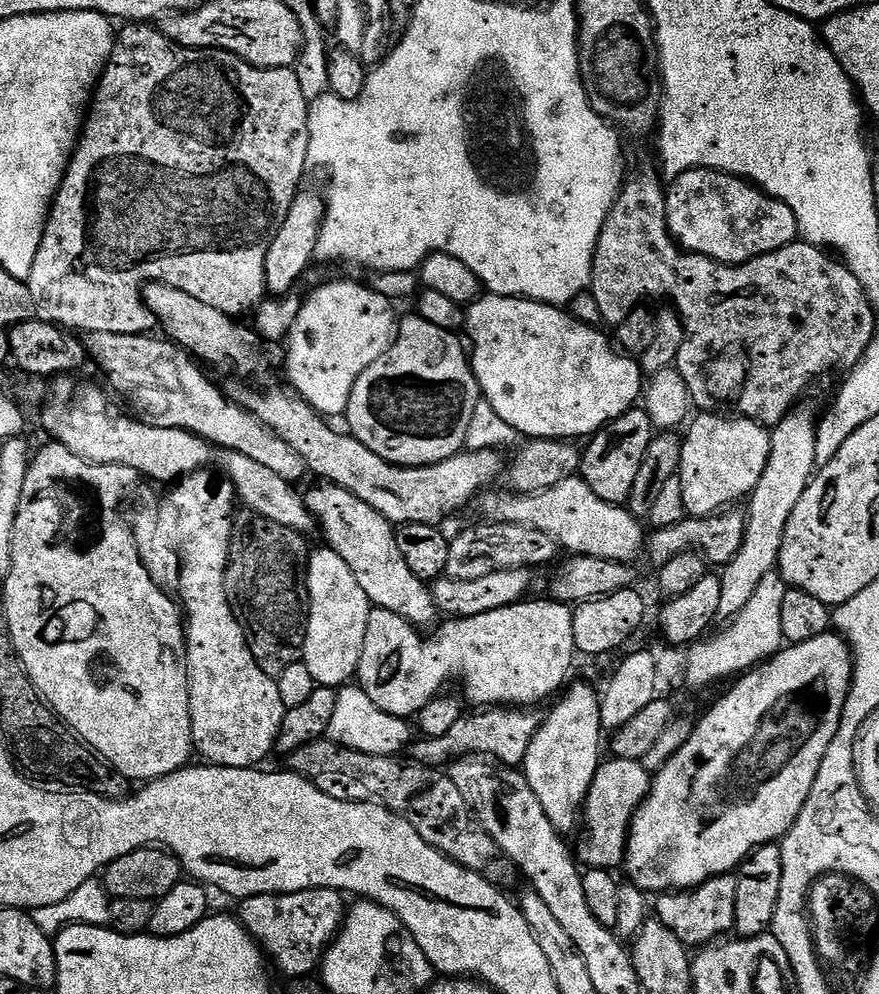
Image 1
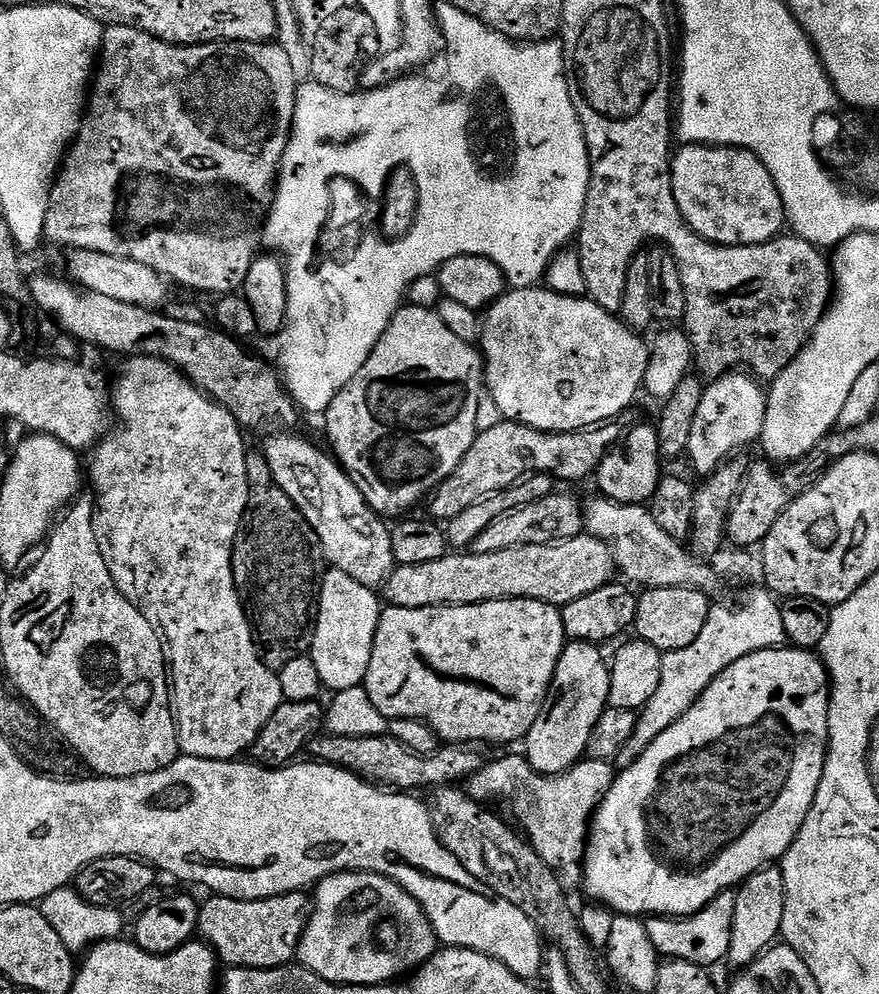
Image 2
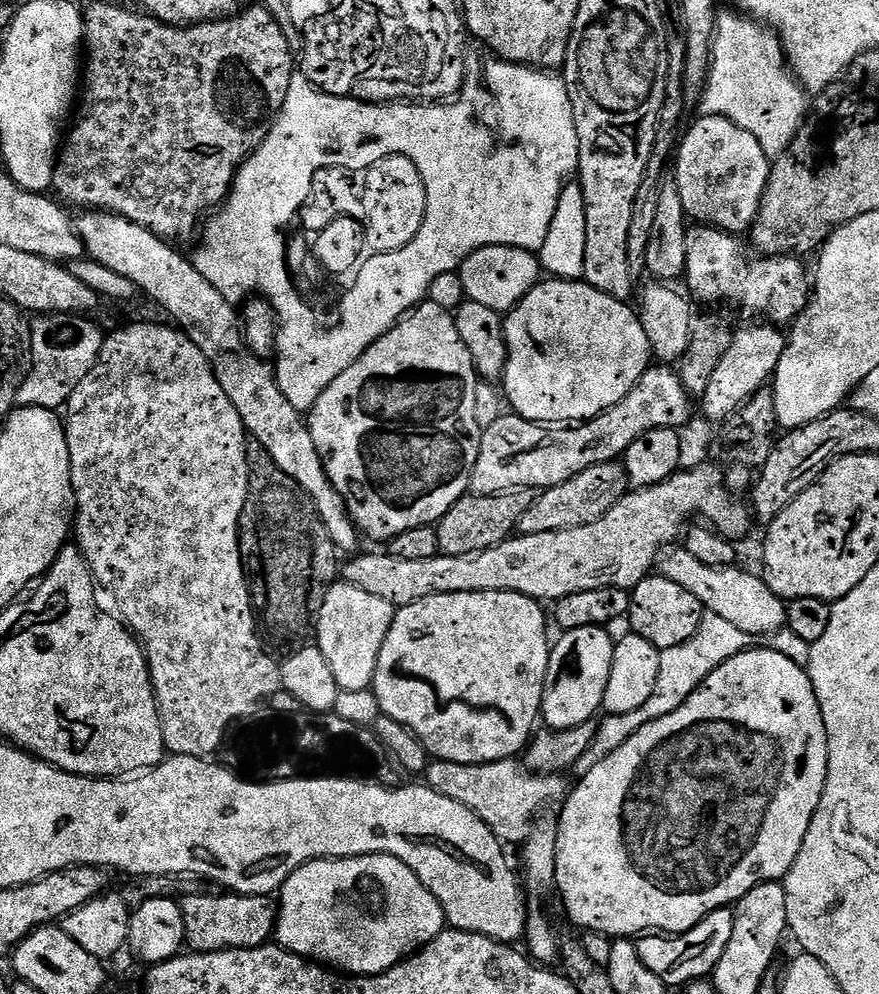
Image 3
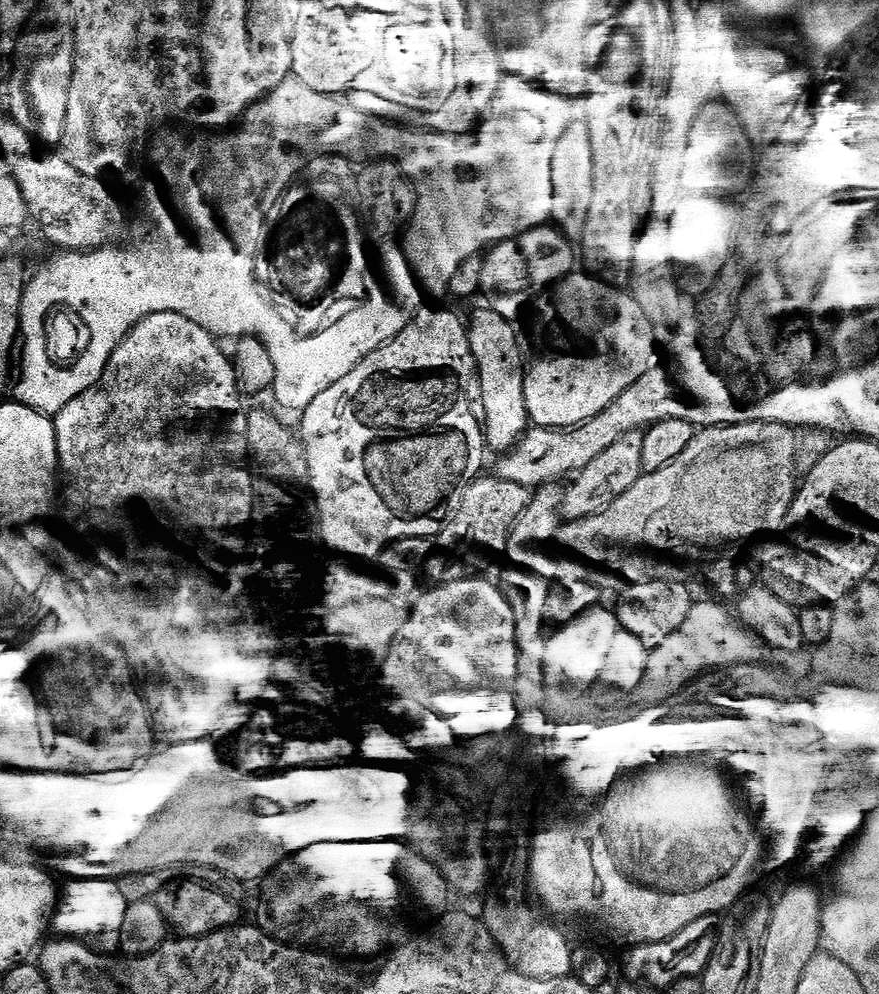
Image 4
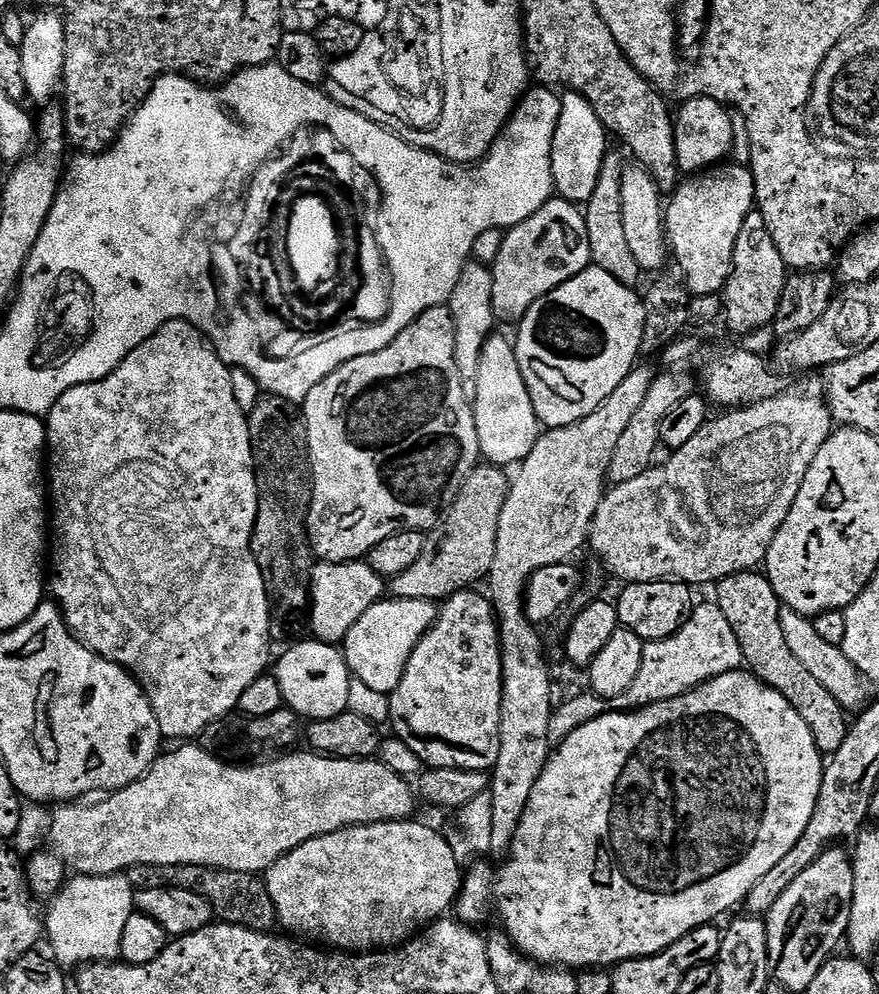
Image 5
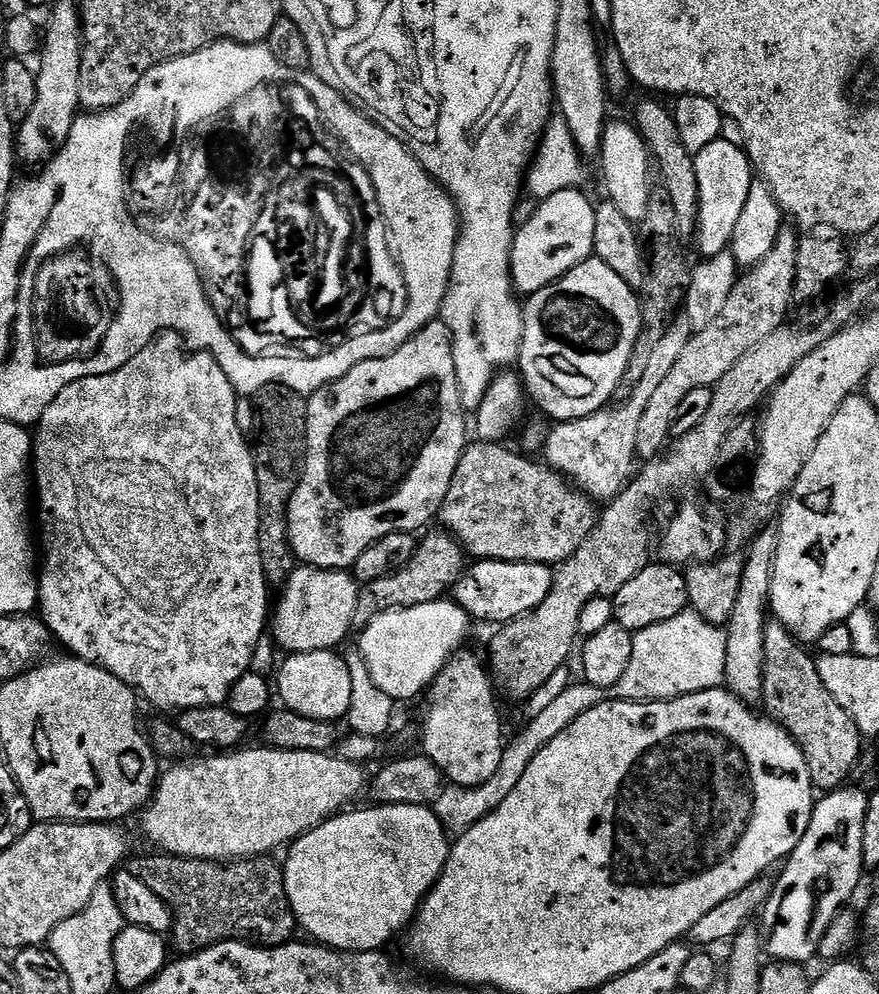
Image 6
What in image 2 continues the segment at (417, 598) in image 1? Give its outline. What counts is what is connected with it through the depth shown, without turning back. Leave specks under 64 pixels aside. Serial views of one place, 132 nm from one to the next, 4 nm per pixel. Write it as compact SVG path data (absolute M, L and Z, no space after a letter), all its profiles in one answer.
M280 430L265 442L262 455L274 474L274 482L298 506L322 542L325 561L335 571L350 574L354 582L379 589L397 567L392 549L392 534L385 517L379 516L362 498L358 486L327 451L315 448L292 430Z

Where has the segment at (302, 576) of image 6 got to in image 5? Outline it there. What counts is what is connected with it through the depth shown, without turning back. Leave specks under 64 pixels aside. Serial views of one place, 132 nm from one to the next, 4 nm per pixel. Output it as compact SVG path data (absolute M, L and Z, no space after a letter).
M347 560L341 564L317 563L312 569L310 585L311 635L323 644L339 645L346 634L350 634L350 626L354 626L370 606L379 604L385 592L385 577L374 574L364 560Z

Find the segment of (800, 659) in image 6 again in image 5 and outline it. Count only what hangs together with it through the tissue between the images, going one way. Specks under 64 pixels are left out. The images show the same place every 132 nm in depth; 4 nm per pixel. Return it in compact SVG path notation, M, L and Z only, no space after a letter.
M763 571L739 572L719 581L715 585L714 603L720 607L722 614L726 614L726 622L730 622L730 630L734 630L734 638L738 638L738 646L742 650L743 667L757 676L763 684L778 690L794 710L810 726L810 734L814 734L814 742L821 754L831 754L842 746L848 733L850 723L846 709L839 704L798 662L797 656L786 646L786 638L782 638L782 622L780 621L781 602L778 594L774 594L774 586L770 586L767 575Z

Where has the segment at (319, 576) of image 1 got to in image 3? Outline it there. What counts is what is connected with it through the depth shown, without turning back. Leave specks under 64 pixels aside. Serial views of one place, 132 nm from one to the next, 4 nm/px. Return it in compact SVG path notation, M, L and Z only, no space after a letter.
M337 582L328 589L322 602L322 610L316 622L315 643L330 662L334 682L342 692L346 690L369 690L378 666L378 654L382 642L396 617L397 605L378 598L378 594L366 594L358 586Z

